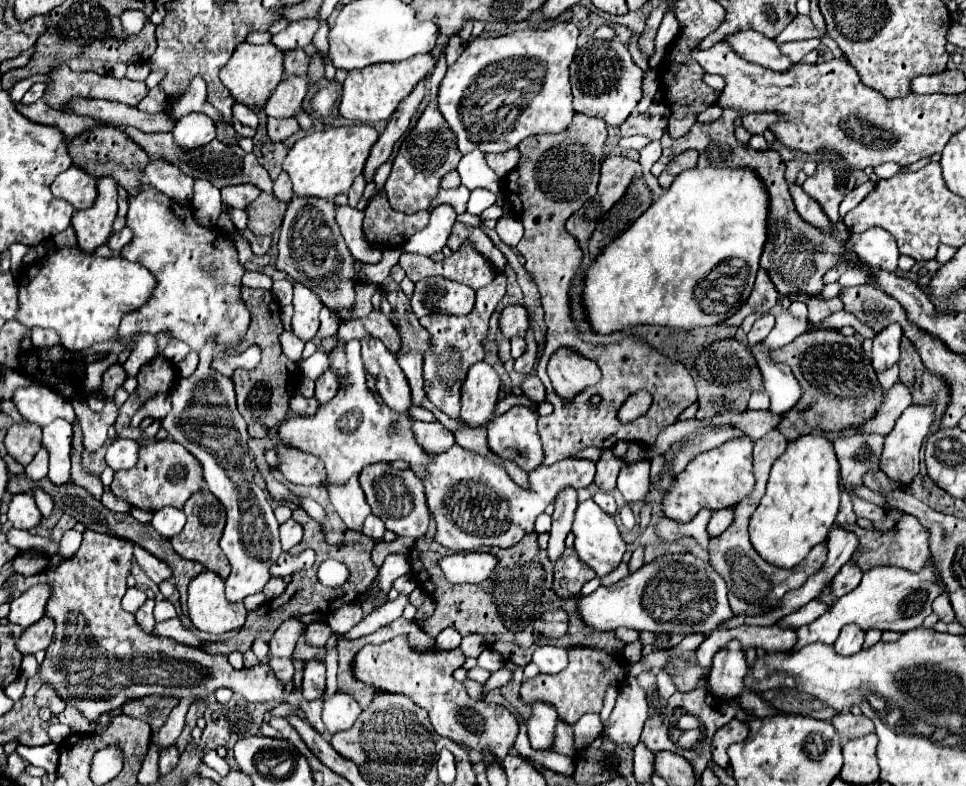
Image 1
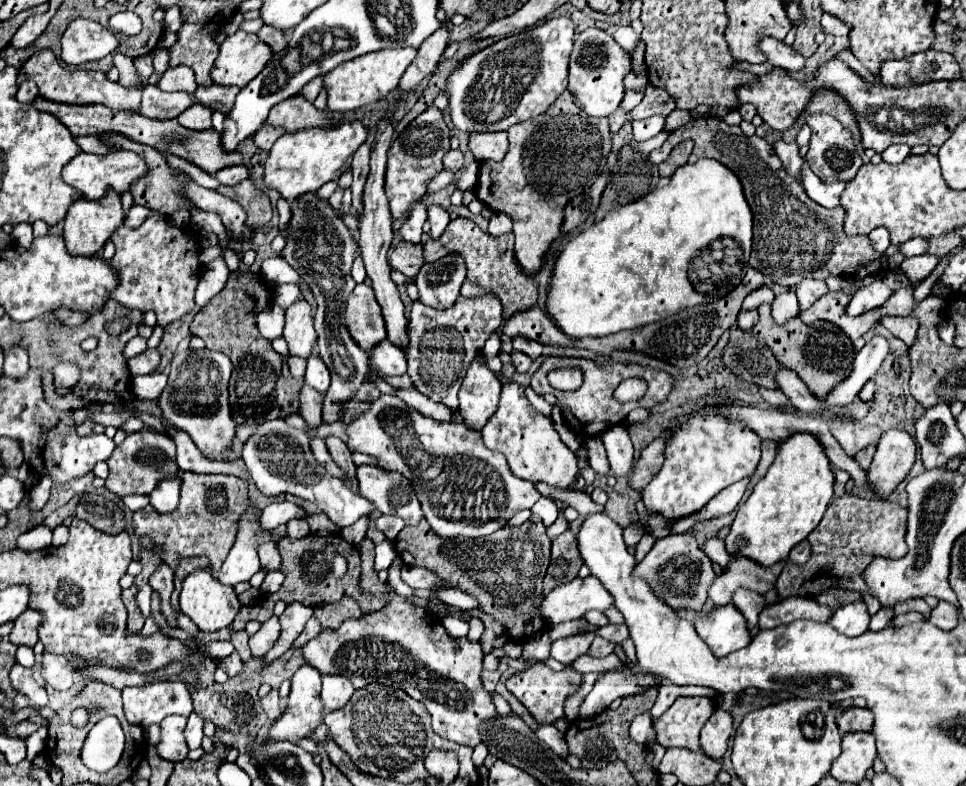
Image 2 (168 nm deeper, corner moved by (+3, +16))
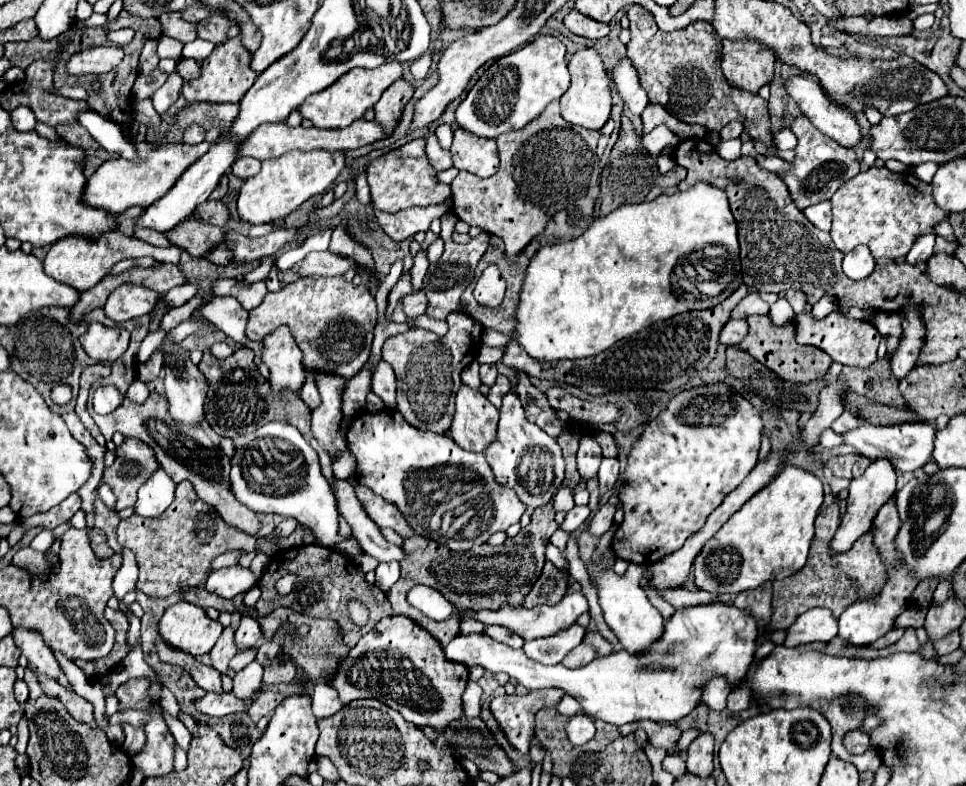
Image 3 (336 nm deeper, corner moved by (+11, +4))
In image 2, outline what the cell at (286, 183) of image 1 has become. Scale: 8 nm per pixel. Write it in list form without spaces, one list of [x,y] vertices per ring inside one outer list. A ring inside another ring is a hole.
[[[280,197],[277,202],[277,211],[279,214],[279,230],[280,233],[284,235],[284,230],[286,230],[288,222],[290,222],[291,208],[288,202],[282,197]]]

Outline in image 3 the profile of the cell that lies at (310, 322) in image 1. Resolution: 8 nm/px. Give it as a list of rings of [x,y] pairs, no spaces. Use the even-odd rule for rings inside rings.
[[[286,326],[278,328],[262,340],[262,362],[270,368],[268,382],[274,394],[282,390],[298,392],[302,388],[306,380],[302,352]]]

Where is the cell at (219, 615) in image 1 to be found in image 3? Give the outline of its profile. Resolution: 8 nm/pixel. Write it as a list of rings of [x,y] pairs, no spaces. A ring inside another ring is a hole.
[[[190,602],[170,606],[158,622],[158,634],[162,640],[190,656],[208,654],[222,630],[220,622],[210,620],[202,608]]]

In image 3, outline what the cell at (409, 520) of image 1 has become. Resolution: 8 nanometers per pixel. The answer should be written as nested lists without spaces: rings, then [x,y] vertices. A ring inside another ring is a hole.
[[[356,486],[356,496],[362,502],[366,514],[380,526],[380,528],[392,528],[396,534],[400,534],[402,538],[410,538],[414,536],[414,530],[408,526],[408,522],[404,520],[404,516],[400,514],[400,510],[396,506],[392,506],[390,502],[382,500],[380,496],[372,494],[368,488],[364,486]]]

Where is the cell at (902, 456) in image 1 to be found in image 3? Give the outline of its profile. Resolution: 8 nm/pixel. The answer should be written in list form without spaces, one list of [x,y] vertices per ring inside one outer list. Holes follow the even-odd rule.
[[[874,460],[866,472],[860,478],[854,478],[850,482],[850,496],[846,500],[846,514],[842,516],[842,522],[834,534],[834,540],[830,542],[832,554],[842,554],[852,548],[852,544],[870,530],[872,518],[880,510],[880,506],[896,492],[896,472],[894,466],[888,460]]]

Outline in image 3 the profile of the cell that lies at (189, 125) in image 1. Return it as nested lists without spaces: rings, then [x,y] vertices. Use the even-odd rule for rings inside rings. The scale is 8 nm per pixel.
[[[192,124],[184,132],[184,142],[188,142],[188,144],[200,144],[204,140],[204,134],[206,134],[206,130],[202,126]]]

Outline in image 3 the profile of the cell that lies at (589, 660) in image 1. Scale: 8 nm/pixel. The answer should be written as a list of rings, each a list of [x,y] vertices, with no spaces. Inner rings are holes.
[[[558,688],[534,690],[526,696],[498,696],[490,702],[490,712],[496,718],[500,730],[510,740],[510,744],[520,752],[528,754],[534,742],[534,716],[544,706],[556,706],[564,692]]]

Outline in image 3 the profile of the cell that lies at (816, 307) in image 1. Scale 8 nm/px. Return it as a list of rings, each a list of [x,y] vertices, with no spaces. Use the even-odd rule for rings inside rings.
[[[788,290],[786,292],[786,300],[790,302],[790,306],[792,306],[792,310],[796,314],[804,312],[804,308],[806,308],[806,296],[804,296],[804,292],[800,292],[800,290]]]

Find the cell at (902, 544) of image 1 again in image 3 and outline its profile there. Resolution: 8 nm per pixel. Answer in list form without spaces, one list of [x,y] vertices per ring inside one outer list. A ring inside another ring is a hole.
[[[836,502],[818,514],[814,526],[816,526],[816,532],[812,538],[806,566],[800,572],[792,574],[790,578],[774,582],[774,598],[772,598],[774,614],[772,614],[772,622],[770,622],[772,630],[788,628],[788,624],[796,622],[796,616],[800,616],[806,610],[816,608],[816,606],[828,608],[828,610],[832,610],[834,618],[840,618],[840,614],[850,604],[878,594],[880,588],[884,586],[886,568],[884,568],[880,554],[872,542],[872,534],[864,534],[862,538],[858,538],[848,552],[830,556],[828,542],[832,540],[836,528],[840,526],[840,512],[838,512]]]

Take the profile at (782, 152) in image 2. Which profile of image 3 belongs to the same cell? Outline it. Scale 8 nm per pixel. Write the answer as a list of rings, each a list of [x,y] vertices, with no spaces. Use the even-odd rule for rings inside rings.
[[[632,6],[628,10],[628,20],[630,20],[630,42],[626,44],[628,50],[628,58],[632,62],[632,66],[638,72],[640,78],[640,86],[648,92],[650,102],[664,106],[672,116],[676,116],[682,122],[688,124],[700,124],[706,130],[720,130],[722,126],[726,126],[733,120],[742,120],[746,132],[752,136],[752,140],[760,140],[764,142],[770,150],[774,150],[774,142],[772,142],[772,132],[770,132],[770,118],[768,118],[768,102],[764,102],[758,94],[750,94],[750,92],[742,92],[738,88],[732,88],[721,70],[721,52],[722,39],[717,35],[716,30],[712,28],[710,22],[692,22],[688,28],[684,30],[676,30],[676,32],[662,32],[652,14],[646,12],[646,8],[642,6]]]

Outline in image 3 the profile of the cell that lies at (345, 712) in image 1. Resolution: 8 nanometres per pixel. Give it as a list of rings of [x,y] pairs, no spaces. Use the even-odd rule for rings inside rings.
[[[316,684],[314,686],[314,692],[312,692],[312,710],[314,710],[314,716],[318,720],[334,716],[342,706],[344,704],[340,702],[338,692],[332,686],[328,686],[328,684]]]

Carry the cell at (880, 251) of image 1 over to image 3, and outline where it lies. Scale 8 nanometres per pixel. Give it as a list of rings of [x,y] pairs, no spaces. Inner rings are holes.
[[[858,246],[844,256],[842,268],[844,268],[844,274],[850,276],[852,280],[864,280],[874,272],[876,262],[866,246]]]

